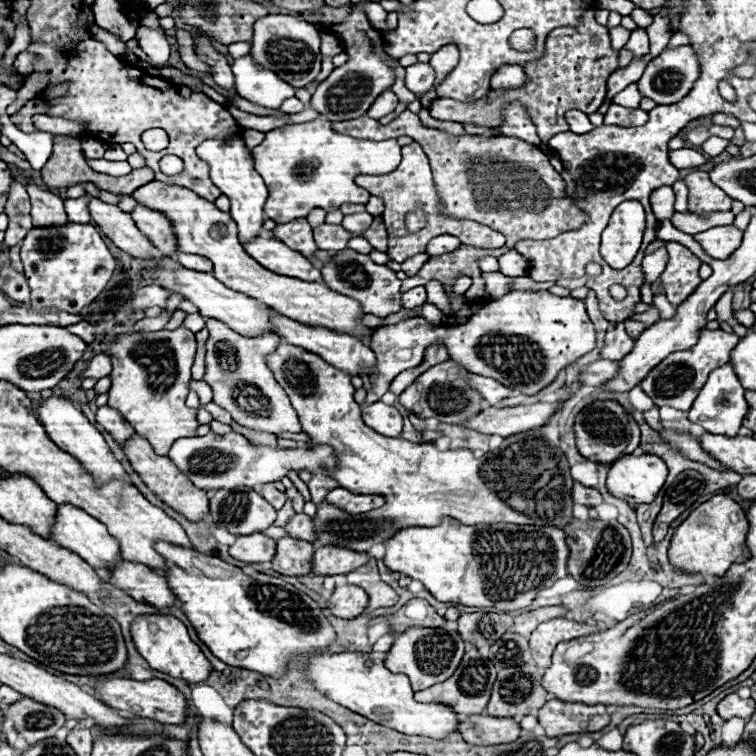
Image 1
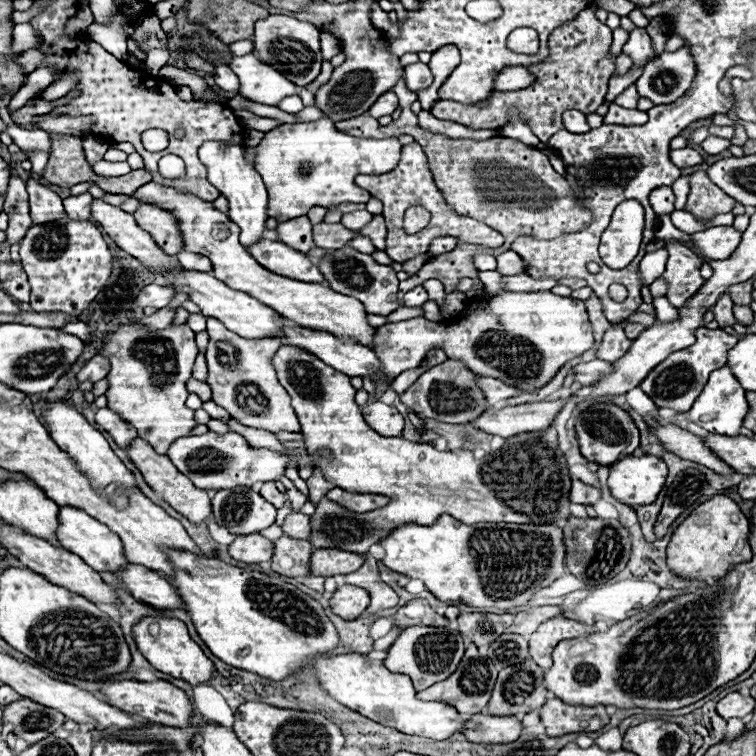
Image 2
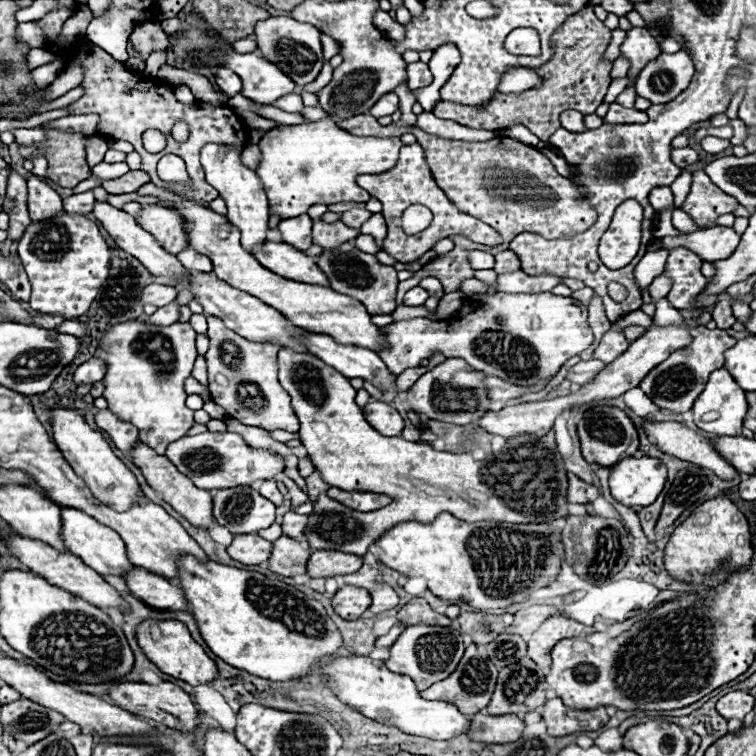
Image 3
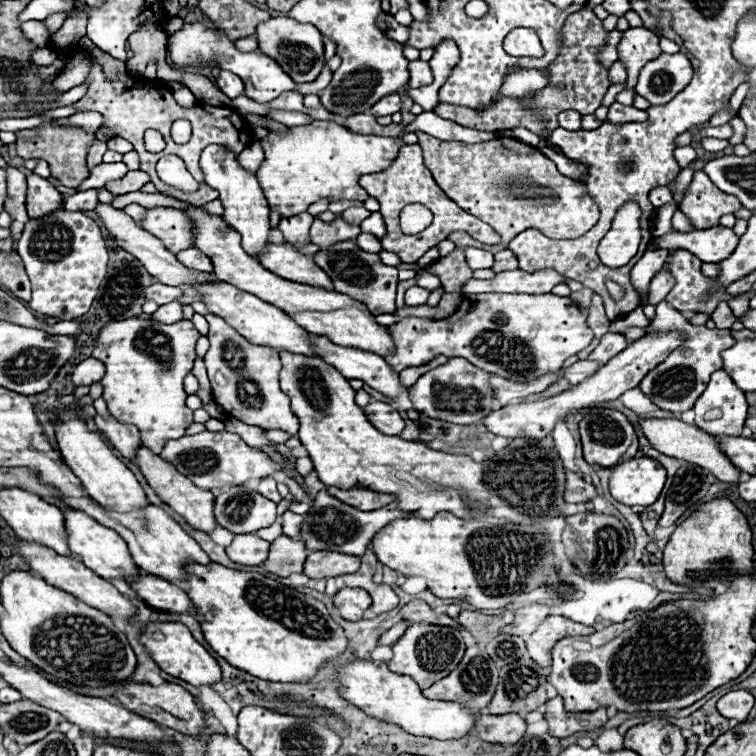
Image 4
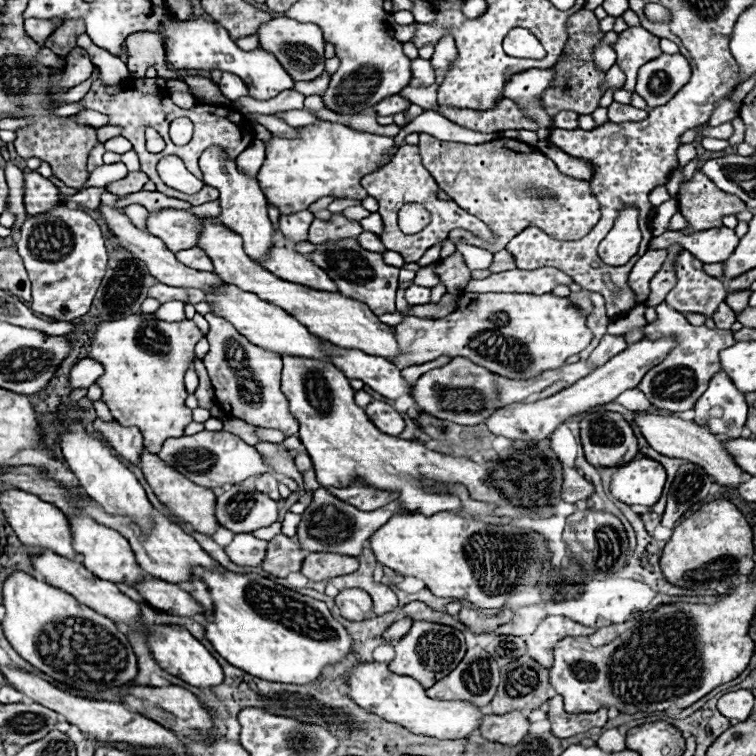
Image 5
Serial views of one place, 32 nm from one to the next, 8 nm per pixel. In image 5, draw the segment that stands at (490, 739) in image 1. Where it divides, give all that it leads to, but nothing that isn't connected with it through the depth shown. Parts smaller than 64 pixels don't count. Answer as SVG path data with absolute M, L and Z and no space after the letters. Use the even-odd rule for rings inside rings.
M514 710L508 714L500 714L500 716L496 716L496 714L486 716L482 720L480 734L488 740L516 746L518 742L524 740L528 730L530 730L528 718L520 710Z

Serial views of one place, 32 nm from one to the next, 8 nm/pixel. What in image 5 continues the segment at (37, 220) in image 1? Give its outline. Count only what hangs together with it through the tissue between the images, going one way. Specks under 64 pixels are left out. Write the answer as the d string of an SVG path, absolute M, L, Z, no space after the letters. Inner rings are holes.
M24 172L24 206L28 214L42 214L60 202L58 188L38 172Z

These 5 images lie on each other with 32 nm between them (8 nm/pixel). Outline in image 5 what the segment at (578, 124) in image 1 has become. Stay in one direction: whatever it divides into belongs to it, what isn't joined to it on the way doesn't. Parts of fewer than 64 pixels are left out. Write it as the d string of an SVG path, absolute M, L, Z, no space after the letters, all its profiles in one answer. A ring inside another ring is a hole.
M558 112L556 116L554 116L554 126L556 128L568 128L568 130L574 130L574 128L578 128L578 114L574 114L574 112Z

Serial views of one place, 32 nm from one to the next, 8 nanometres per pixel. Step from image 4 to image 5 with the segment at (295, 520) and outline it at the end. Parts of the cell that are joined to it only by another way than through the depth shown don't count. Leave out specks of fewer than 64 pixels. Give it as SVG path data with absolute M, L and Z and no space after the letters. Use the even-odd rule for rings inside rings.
M288 512L288 514L284 516L284 522L282 522L282 534L286 534L286 536L296 536L298 520L300 520L300 514Z

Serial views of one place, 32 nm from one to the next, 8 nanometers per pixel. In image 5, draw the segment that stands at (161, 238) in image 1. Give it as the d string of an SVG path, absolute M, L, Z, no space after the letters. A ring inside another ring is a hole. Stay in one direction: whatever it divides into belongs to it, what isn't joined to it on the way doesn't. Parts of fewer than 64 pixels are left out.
M160 210L148 216L148 232L162 238L174 252L192 248L202 234L202 222L186 210Z

